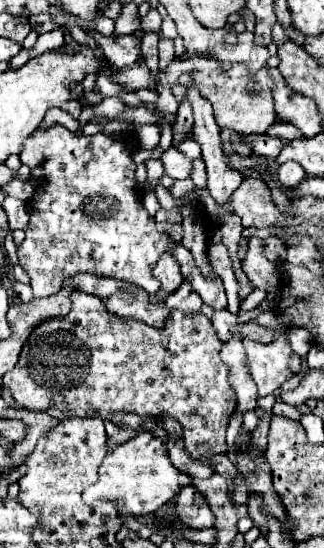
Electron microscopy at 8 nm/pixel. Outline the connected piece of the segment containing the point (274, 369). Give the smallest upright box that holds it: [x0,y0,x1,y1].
[243,328,291,398]

